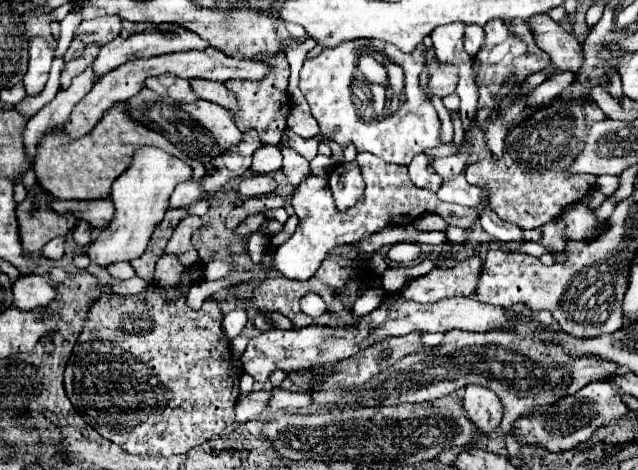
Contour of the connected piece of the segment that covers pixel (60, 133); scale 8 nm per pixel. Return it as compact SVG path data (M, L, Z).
M126 102L114 104L102 118L100 122L82 138L72 138L64 132L64 128L54 128L46 132L40 142L38 142L38 152L34 158L32 170L36 172L36 178L42 188L46 188L54 198L60 200L98 200L98 198L108 198L110 196L110 186L112 182L130 166L130 154L134 154L136 146L142 144L158 144L162 150L170 154L182 156L192 170L196 180L204 176L204 164L190 160L184 156L172 142L168 142L162 134L138 124L128 108Z

